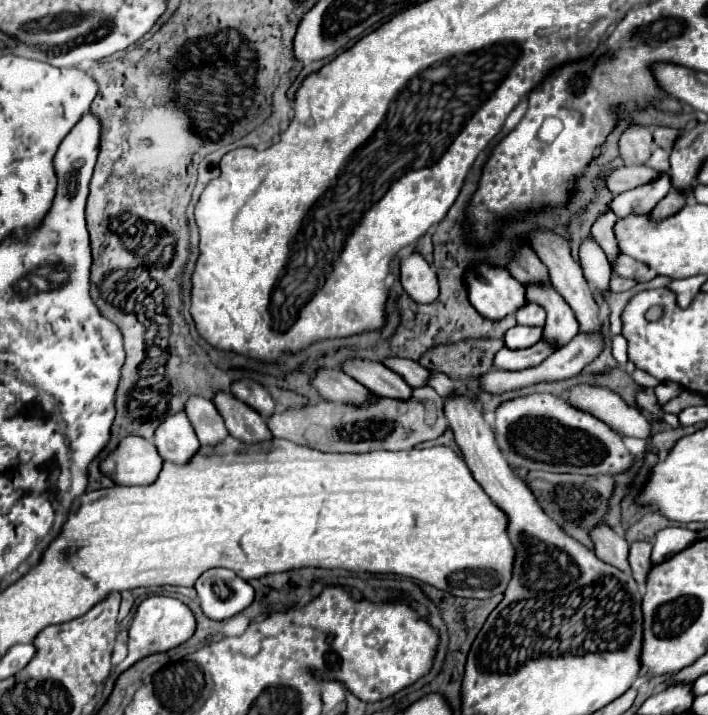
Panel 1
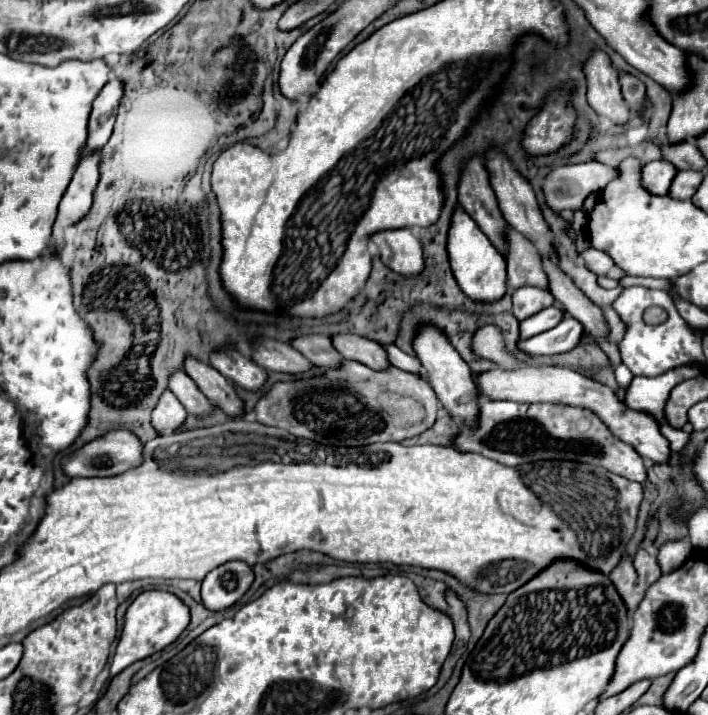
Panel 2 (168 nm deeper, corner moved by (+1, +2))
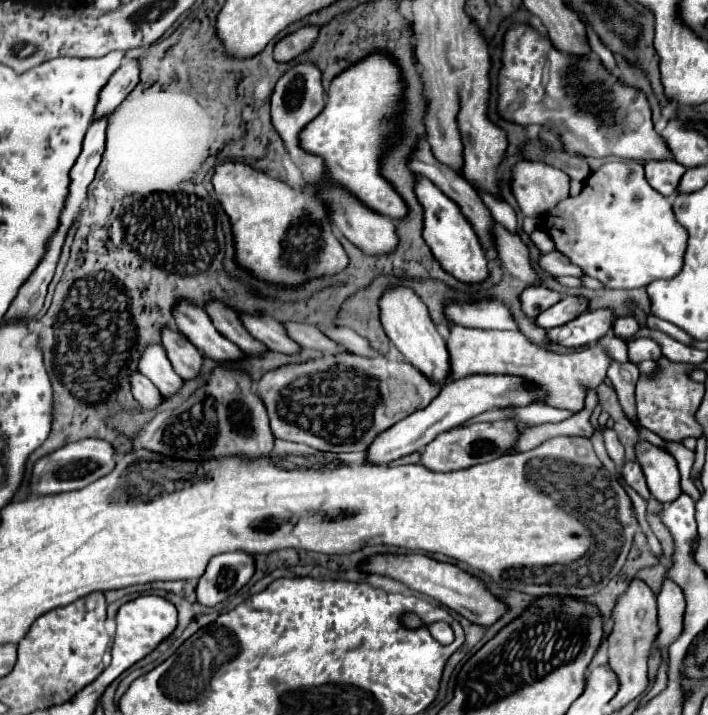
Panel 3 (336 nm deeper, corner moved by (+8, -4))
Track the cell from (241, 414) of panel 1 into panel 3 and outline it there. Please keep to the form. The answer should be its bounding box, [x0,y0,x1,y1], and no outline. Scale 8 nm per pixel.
[161,326,203,380]

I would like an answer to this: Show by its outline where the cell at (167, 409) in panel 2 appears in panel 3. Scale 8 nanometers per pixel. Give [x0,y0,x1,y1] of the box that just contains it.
[129,370,163,408]

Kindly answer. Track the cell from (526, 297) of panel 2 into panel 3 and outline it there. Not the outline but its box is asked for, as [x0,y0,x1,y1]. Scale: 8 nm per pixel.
[521,288,561,318]

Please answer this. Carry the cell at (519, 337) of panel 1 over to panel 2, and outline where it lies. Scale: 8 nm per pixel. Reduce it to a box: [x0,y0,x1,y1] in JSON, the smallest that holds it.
[520,306,562,340]

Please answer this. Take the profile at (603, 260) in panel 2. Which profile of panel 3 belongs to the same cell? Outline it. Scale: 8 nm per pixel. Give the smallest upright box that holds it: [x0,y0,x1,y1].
[539,252,583,278]

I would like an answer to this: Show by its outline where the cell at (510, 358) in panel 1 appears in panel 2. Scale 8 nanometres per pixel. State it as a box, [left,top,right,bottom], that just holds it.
[518,316,584,356]

